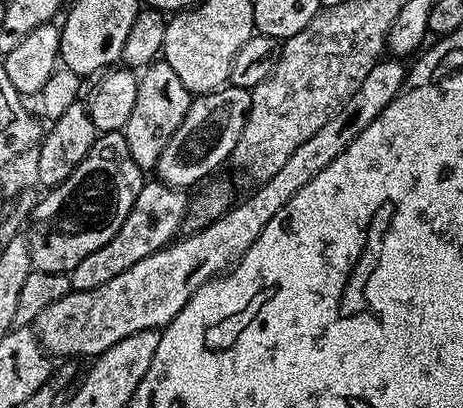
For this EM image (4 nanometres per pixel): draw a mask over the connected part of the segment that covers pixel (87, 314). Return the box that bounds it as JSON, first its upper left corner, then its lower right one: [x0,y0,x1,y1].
[31,56,407,360]

